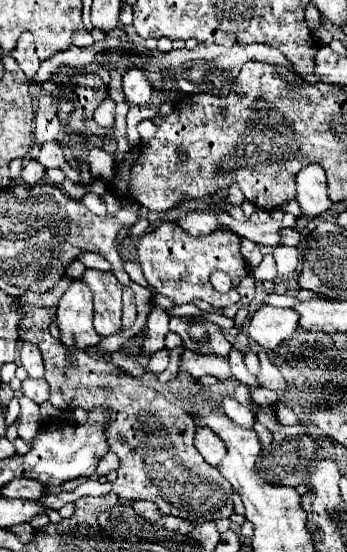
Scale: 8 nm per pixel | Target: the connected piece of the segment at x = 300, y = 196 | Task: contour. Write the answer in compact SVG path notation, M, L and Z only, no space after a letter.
M319 164L305 166L297 174L297 200L301 204L303 218L317 218L319 214L331 208L325 170Z

